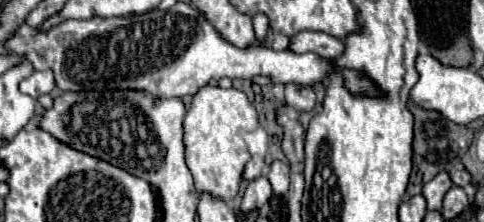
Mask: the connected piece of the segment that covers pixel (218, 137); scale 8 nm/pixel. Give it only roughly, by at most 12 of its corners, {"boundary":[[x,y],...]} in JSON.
{"boundary":[[196,92],[184,120],[196,194],[232,202],[258,126],[244,92]]}

